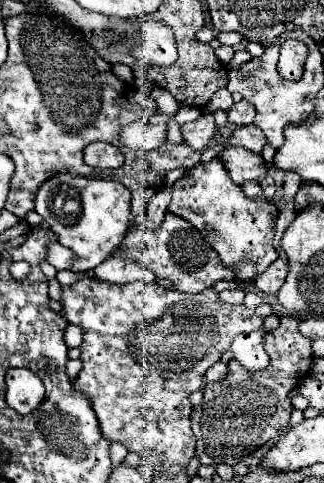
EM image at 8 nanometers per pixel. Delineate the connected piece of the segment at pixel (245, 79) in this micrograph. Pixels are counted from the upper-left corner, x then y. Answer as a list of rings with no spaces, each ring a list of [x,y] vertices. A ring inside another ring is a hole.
[[[277,40],[271,46],[267,46],[267,50],[265,50],[265,54],[261,58],[253,58],[253,60],[241,64],[241,68],[237,72],[229,70],[229,84],[227,84],[229,92],[239,92],[245,100],[255,104],[257,116],[255,116],[253,124],[263,130],[263,134],[267,136],[267,140],[271,142],[273,148],[281,146],[285,124],[297,122],[297,118],[307,114],[307,106],[305,106],[305,98],[303,98],[305,96],[305,86],[303,84],[297,86],[297,82],[287,86],[289,80],[281,78],[281,74],[277,72],[279,46],[281,46],[281,42]],[[285,96],[289,96],[289,98],[285,98]]]

